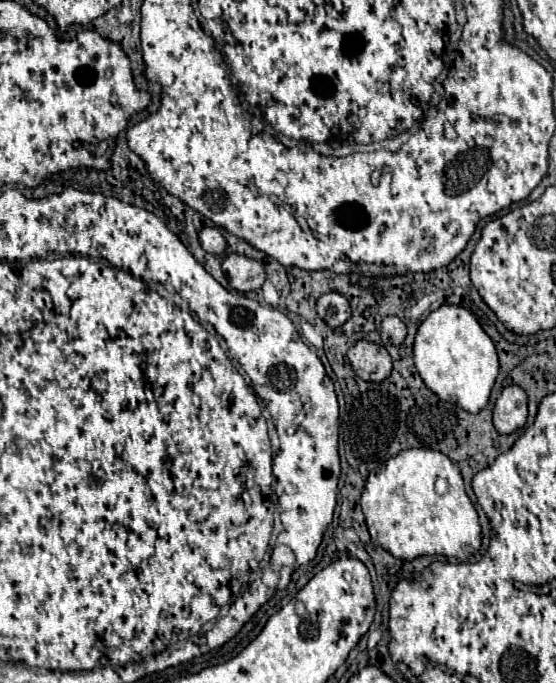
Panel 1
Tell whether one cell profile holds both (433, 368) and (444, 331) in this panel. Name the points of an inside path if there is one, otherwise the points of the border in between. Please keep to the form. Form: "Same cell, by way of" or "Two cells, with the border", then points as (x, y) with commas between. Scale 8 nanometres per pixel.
Same cell, by way of (441, 350)

